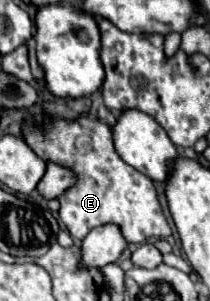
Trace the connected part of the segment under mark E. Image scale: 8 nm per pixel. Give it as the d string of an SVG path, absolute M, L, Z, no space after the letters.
M47 118L41 126L27 124L23 128L25 142L43 160L53 160L61 166L73 168L77 184L59 196L59 216L67 226L69 234L83 240L91 228L103 224L117 224L131 244L143 244L151 238L171 236L171 228L163 216L151 178L125 164L113 148L111 128L91 118L79 118L75 122Z

